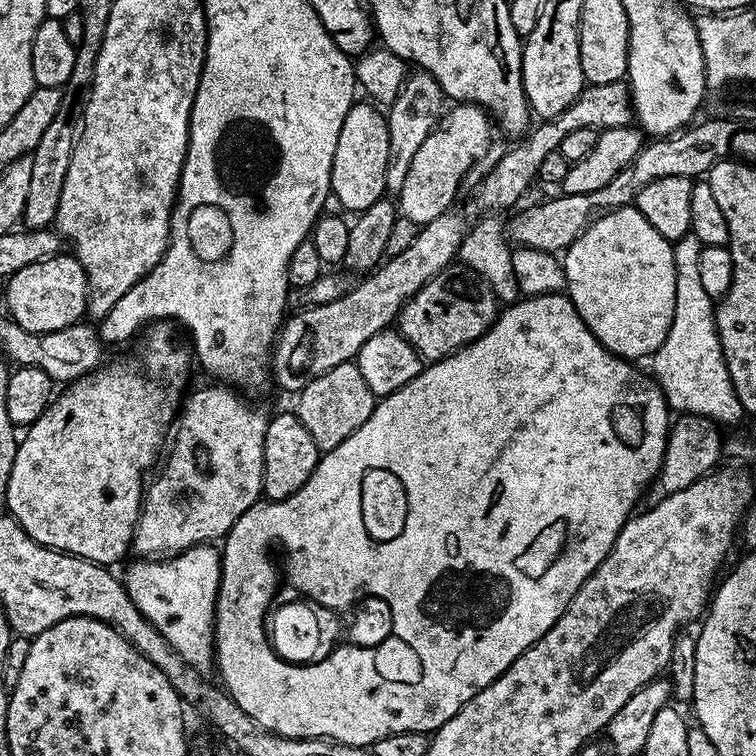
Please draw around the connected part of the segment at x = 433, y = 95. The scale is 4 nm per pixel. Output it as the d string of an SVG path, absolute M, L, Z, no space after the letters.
M423 70L417 71L415 74L417 76L409 75L405 79L396 100L386 112L390 130L390 158L386 158L384 190L388 194L400 193L402 182L406 182L406 170L410 166L418 146L422 146L422 142L426 142L426 138L438 123L438 117L446 108L446 97L440 88L440 83Z

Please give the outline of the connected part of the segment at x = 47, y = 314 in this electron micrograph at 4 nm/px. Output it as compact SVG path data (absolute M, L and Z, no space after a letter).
M59 254L36 261L7 277L5 284L8 284L4 288L4 300L8 303L7 315L15 324L22 326L22 330L62 330L77 323L85 315L88 279L75 255Z

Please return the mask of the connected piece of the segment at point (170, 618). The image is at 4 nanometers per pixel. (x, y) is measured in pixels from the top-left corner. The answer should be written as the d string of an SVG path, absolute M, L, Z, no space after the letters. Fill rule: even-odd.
M211 543L195 544L163 558L136 558L122 575L134 606L162 634L183 664L197 670L213 667L216 659L216 599L224 573L222 552Z

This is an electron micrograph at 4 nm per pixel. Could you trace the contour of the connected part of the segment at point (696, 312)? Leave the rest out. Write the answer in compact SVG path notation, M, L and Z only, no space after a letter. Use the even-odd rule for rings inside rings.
M691 234L673 243L674 322L670 322L670 334L666 334L666 342L662 342L654 354L654 376L664 389L669 409L676 411L677 408L680 414L714 418L724 424L732 424L735 420L745 419L746 413L736 396L716 333L716 304L710 294L706 294L701 283L700 262L705 246L697 236Z

